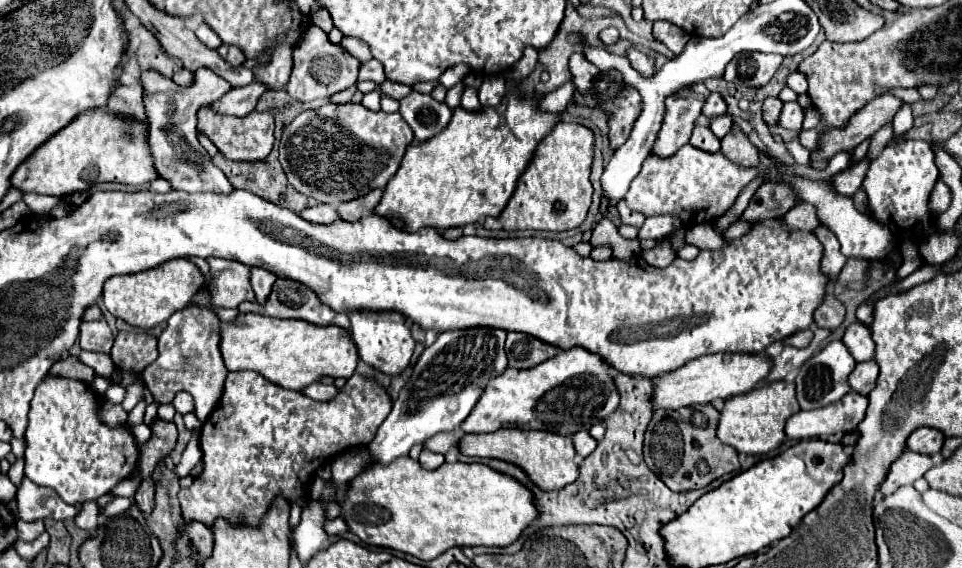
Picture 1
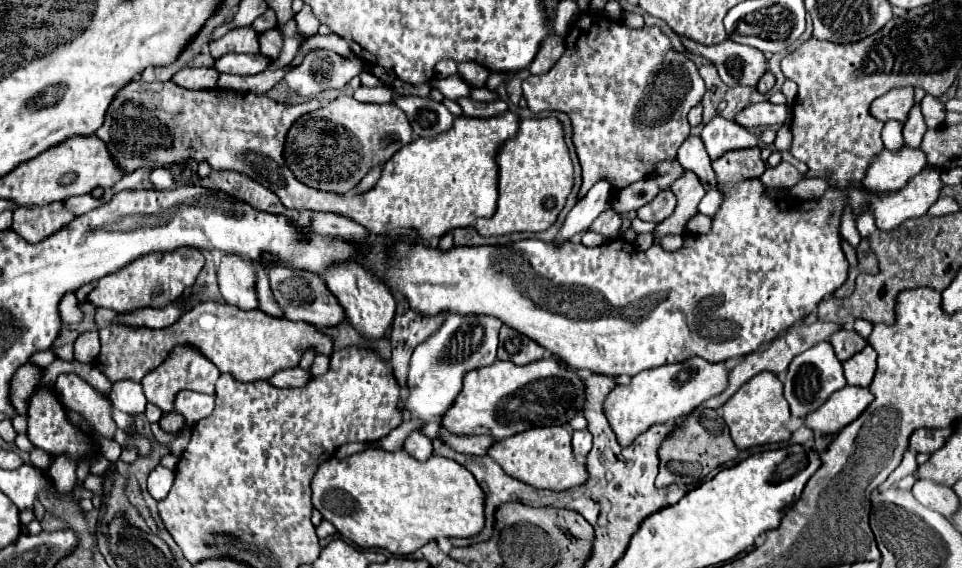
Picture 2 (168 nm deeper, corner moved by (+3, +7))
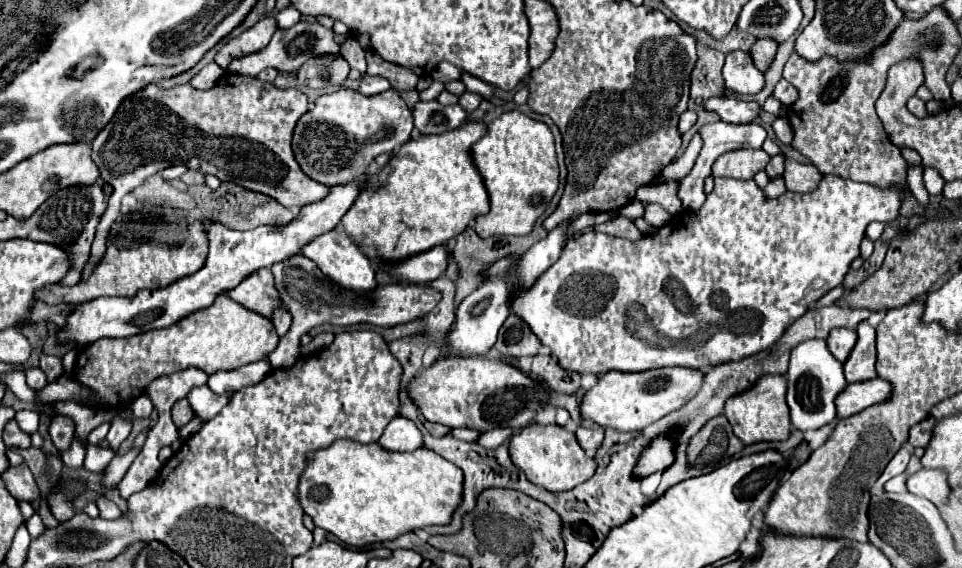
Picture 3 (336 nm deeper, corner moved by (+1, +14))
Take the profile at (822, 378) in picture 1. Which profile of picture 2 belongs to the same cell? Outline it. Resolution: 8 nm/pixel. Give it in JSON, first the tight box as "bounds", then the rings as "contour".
{"bounds":[784,341,846,417],"contour":[[[822,341],[802,355],[796,355],[796,359],[788,367],[788,375],[784,381],[784,397],[790,403],[790,411],[794,417],[804,417],[806,413],[818,409],[834,391],[842,389],[846,385],[844,373],[842,373],[842,361],[836,357],[834,347],[830,341]]]}

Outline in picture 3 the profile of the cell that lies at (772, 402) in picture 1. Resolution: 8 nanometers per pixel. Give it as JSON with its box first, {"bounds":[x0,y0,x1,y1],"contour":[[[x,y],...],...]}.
{"bounds":[724,376,790,444],"contour":[[[764,376],[754,388],[740,396],[732,396],[724,406],[724,416],[732,424],[734,434],[744,444],[756,442],[780,442],[790,436],[790,412],[786,406],[786,378]]]}

